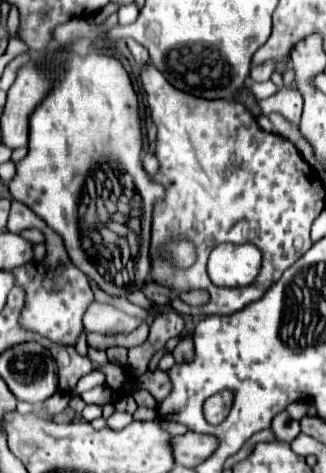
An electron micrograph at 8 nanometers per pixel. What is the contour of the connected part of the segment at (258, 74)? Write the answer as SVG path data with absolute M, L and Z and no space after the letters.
M268 64L268 66L254 66L252 70L250 70L250 78L254 80L254 82L266 82L266 80L270 80L270 76L272 76L272 64Z

